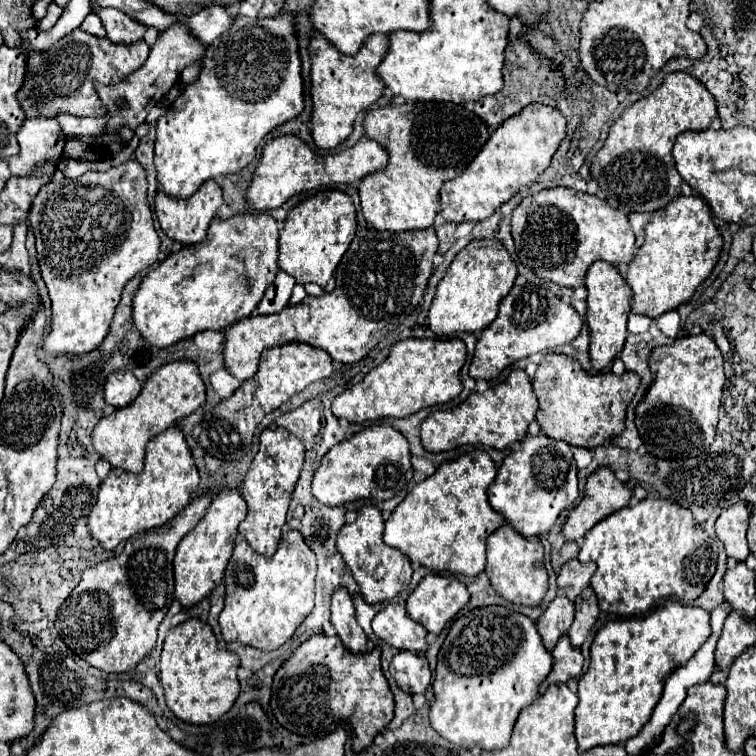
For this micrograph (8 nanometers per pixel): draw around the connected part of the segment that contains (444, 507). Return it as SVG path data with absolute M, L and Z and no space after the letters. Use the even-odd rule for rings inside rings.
M472 450L458 460L444 462L396 506L386 522L384 542L428 570L478 576L486 566L486 538L504 524L486 496L494 478L496 466L484 450Z

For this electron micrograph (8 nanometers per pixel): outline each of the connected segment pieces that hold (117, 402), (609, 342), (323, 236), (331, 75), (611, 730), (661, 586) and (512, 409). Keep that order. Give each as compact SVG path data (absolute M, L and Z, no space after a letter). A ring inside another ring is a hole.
M130 370L112 372L104 384L104 400L116 408L128 406L138 394L142 386Z
M596 260L588 268L586 288L588 288L586 302L588 302L588 326L590 326L590 360L596 370L602 370L616 358L616 354L624 346L632 288L628 288L626 280L618 274L618 270L604 260Z
M328 188L302 200L288 212L284 228L280 230L278 266L280 270L294 276L296 284L314 282L318 286L326 286L326 282L334 276L334 270L348 250L354 234L356 208L352 204L352 198L338 188Z
M318 34L310 42L312 56L312 136L318 148L330 150L344 142L352 130L356 116L370 108L384 92L382 80L376 76L378 64L388 52L388 34L372 34L354 56L342 54L324 36Z
M666 600L656 606L644 618L626 618L618 622L608 622L602 626L590 646L590 666L578 680L578 706L576 706L576 740L578 750L586 752L594 746L604 744L624 744L634 738L644 724L650 720L654 706L658 704L666 678L682 664L690 660L692 654L710 636L710 614L698 606L680 604L678 600Z
M662 498L640 500L638 504L630 504L604 518L584 536L584 544L578 554L580 562L594 560L598 566L592 576L592 588L596 596L600 596L600 608L622 616L638 616L660 598L678 598L684 602L696 600L716 572L716 558L718 542L694 522L692 512Z
M512 370L510 380L488 388L484 394L470 394L468 400L452 410L432 412L422 424L422 446L428 452L446 452L464 444L484 444L496 450L504 450L510 444L526 436L528 424L534 420L538 400L532 392L532 384L524 370Z

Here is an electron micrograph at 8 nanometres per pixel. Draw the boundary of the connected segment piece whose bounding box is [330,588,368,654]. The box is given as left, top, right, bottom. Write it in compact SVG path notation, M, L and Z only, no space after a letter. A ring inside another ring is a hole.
M338 588L334 594L332 594L332 626L336 628L342 644L350 650L350 652L366 652L366 634L364 630L360 628L360 624L356 622L356 616L354 616L354 604L352 604L352 598L348 594L346 588Z

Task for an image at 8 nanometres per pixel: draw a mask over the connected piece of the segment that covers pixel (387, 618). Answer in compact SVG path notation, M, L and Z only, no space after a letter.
M392 602L384 606L372 620L374 634L392 644L398 650L410 650L420 652L426 650L426 628L418 622L414 622L408 614L402 602Z

